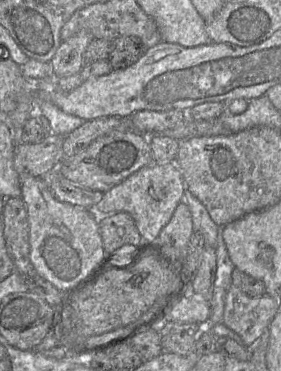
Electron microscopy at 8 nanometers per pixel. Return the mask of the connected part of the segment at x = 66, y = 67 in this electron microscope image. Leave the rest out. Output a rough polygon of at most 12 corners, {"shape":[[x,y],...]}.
{"shape":[[94,36],[62,41],[51,60],[55,78],[79,74]]}

